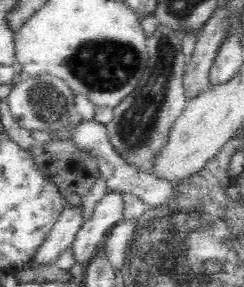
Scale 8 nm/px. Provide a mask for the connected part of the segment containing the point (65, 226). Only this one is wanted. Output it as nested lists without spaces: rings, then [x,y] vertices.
[[[83,203],[79,207],[70,207],[68,205],[60,213],[57,223],[53,225],[49,237],[45,239],[40,251],[37,251],[37,255],[33,257],[33,263],[27,265],[24,269],[54,263],[53,260],[59,255],[59,252],[73,243],[77,231],[81,229],[81,225],[85,221],[83,215],[85,215]]]

